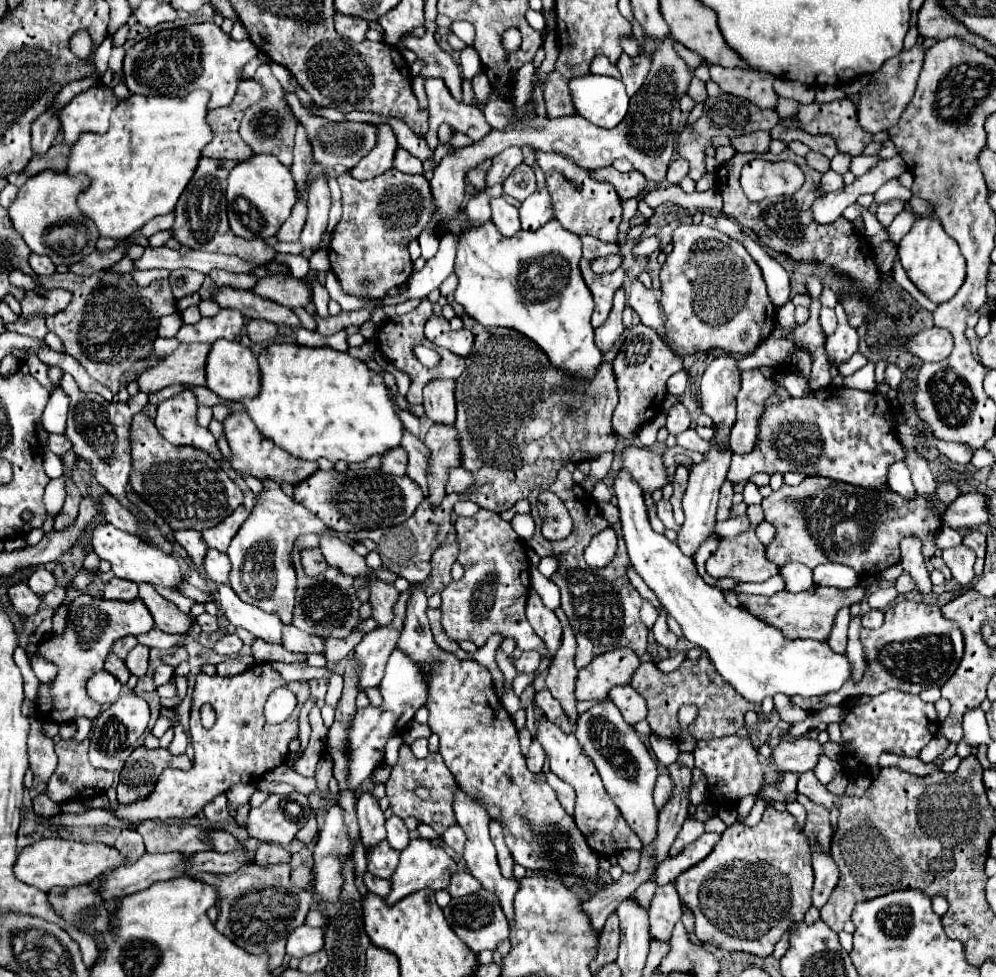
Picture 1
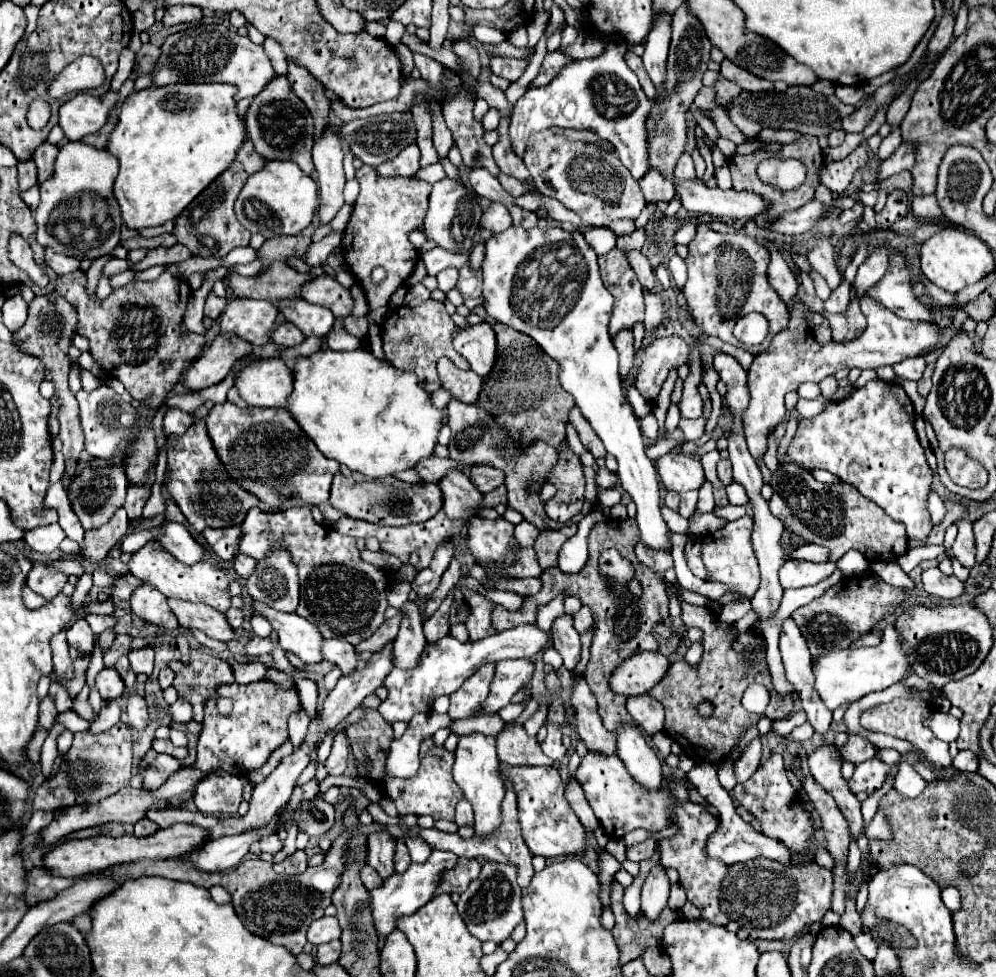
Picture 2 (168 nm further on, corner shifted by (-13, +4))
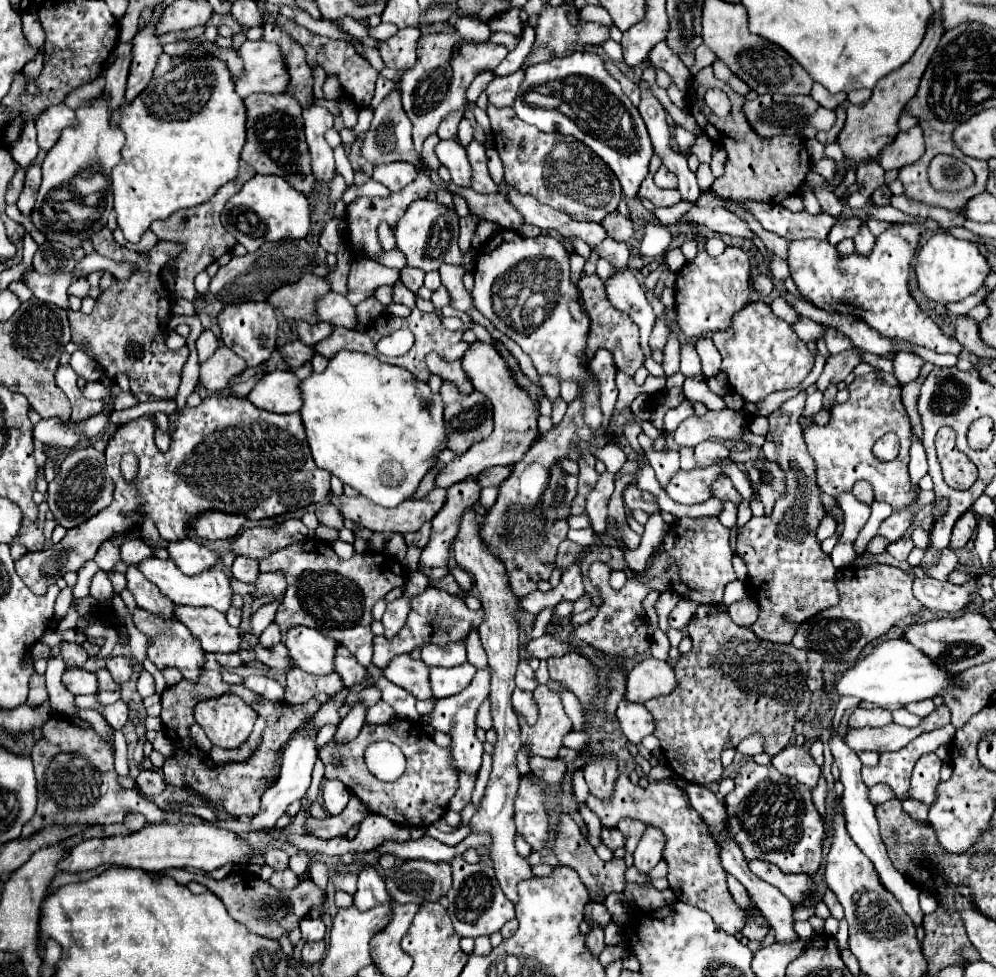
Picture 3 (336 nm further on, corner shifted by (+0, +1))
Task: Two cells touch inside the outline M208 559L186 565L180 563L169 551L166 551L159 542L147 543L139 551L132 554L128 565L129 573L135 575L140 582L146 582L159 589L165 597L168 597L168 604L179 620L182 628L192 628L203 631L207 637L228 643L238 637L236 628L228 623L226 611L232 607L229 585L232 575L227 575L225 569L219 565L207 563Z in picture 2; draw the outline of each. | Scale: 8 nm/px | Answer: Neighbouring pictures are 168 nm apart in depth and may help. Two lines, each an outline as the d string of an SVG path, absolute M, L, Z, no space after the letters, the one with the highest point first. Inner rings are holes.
M159 542L147 543L141 547L139 551L132 554L128 565L129 573L135 575L140 582L146 582L153 587L159 589L165 597L181 599L191 603L205 604L217 611L226 613L232 607L231 593L229 593L229 585L232 575L227 575L225 569L221 569L219 565L207 563L208 559L194 563L194 565L186 565L180 563L169 551L166 551Z
M168 598L168 604L182 628L203 631L207 637L228 643L238 637L236 628L228 623L226 613L205 604Z

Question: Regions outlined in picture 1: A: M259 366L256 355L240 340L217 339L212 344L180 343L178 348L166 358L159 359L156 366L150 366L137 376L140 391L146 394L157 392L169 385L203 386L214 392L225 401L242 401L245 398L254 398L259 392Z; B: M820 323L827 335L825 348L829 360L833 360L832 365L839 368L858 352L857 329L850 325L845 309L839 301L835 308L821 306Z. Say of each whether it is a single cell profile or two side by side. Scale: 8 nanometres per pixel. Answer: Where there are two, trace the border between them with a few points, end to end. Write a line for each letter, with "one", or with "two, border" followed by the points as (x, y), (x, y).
A: two, border (211, 344), (206, 353), (204, 365), (205, 384)
B: two, border (834, 308), (836, 328), (827, 337)

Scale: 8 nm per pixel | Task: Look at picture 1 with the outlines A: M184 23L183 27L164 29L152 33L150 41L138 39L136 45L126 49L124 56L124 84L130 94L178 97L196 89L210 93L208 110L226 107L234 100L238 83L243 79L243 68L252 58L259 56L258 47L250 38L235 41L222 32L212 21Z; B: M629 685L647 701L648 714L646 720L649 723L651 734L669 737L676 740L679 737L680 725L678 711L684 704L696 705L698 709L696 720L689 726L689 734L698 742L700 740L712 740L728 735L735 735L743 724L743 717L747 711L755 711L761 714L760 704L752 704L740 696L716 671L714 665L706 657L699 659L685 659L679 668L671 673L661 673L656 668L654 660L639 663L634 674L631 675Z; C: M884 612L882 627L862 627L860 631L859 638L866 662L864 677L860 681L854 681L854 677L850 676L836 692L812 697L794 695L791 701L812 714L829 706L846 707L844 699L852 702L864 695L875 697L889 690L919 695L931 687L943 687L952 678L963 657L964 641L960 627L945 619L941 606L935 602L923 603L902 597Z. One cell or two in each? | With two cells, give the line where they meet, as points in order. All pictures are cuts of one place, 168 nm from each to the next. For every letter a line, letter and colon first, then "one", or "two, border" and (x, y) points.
A: one
B: one
C: one

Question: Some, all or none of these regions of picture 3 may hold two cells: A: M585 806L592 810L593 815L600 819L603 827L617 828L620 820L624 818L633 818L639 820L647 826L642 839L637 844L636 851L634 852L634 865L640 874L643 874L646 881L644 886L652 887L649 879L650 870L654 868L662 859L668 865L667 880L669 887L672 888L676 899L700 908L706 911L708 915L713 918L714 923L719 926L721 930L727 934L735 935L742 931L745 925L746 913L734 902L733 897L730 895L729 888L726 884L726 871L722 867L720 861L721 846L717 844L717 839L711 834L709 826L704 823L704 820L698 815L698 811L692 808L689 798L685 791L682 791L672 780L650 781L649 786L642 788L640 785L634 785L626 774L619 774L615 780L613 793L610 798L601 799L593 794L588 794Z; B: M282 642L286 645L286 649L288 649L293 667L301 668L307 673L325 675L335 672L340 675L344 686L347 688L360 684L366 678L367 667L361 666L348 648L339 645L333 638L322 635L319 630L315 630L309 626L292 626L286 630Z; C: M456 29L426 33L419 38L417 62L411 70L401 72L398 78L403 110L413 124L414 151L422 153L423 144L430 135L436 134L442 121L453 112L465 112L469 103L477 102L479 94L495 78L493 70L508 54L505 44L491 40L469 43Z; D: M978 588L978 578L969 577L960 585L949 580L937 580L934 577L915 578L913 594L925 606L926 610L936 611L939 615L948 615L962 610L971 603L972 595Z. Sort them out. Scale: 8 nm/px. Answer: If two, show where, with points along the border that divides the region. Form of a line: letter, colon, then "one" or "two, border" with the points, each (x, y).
A: two, border (647, 827), (650, 825), (656, 827), (664, 836), (663, 850), (661, 852), (663, 858)
B: two, border (338, 644), (333, 656), (333, 669), (335, 671)
C: two, border (492, 71), (489, 69), (483, 70), (469, 84), (466, 91), (466, 101), (468, 103)
D: one

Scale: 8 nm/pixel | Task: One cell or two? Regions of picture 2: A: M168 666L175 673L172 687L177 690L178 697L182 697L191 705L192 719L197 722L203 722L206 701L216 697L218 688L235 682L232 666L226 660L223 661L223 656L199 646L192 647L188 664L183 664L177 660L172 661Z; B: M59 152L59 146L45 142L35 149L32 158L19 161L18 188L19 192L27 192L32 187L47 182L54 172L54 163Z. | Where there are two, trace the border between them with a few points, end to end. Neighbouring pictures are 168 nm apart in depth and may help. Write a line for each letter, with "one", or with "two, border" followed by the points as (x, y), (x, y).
A: one
B: two, border (32, 158), (36, 166), (38, 185)

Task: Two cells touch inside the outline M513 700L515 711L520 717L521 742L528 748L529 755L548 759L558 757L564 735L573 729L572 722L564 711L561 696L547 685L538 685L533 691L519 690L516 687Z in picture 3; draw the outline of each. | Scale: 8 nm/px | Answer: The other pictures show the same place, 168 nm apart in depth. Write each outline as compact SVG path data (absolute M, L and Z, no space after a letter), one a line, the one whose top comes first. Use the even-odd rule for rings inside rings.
M538 685L533 690L533 696L539 716L533 725L519 721L522 745L528 748L530 756L556 758L563 746L564 735L573 729L572 722L564 711L561 696L547 685Z
M516 687L513 700L515 711L519 714L520 720L533 725L539 716L539 709L534 701L533 691L519 690Z

